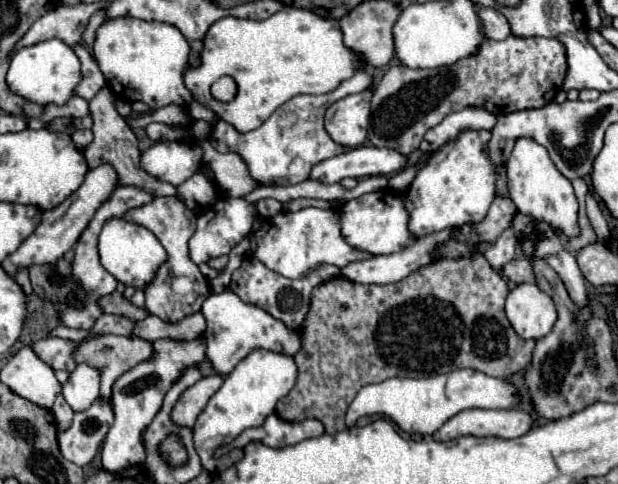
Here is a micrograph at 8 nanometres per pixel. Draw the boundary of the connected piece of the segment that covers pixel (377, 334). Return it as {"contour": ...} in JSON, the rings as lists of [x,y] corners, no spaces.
{"contour":[[[483,256],[437,260],[415,270],[415,274],[409,274],[403,282],[385,286],[355,284],[343,276],[331,278],[313,290],[311,308],[301,328],[303,348],[295,356],[299,370],[297,384],[277,404],[275,412],[289,422],[317,418],[325,424],[327,434],[337,434],[345,428],[347,406],[353,402],[355,394],[371,382],[383,382],[393,376],[425,378],[447,374],[457,368],[479,370],[495,378],[505,378],[525,370],[531,362],[535,340],[521,340],[511,328],[503,312],[507,294],[507,280],[499,272],[491,270],[487,258]]]}

